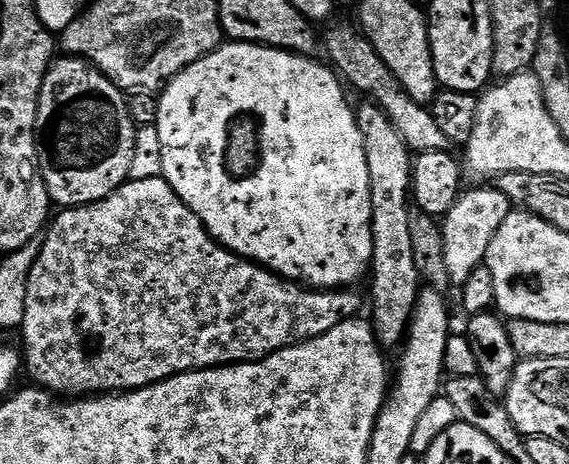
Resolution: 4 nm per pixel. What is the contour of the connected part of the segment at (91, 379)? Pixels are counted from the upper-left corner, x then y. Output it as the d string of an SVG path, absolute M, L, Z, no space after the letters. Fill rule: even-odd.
M162 175L144 180L128 179L104 200L99 200L95 204L84 204L81 208L69 208L58 214L60 216L50 221L42 237L39 252L35 255L35 261L27 279L25 310L21 325L24 348L22 348L21 360L25 365L25 372L31 375L32 385L63 398L83 398L88 394L134 392L136 388L147 388L151 384L159 384L169 379L170 376L178 376L181 372L198 372L204 368L249 364L253 360L264 360L267 356L281 351L282 348L299 344L303 340L312 340L333 330L333 326L337 326L342 320L358 317L359 307L362 304L364 307L365 304L364 297L362 300L350 287L316 290L300 286L275 275L268 268L260 268L259 265L244 260L242 256L228 252L208 232L199 215L186 202L180 200ZM83 343L87 343L87 353L83 353Z

